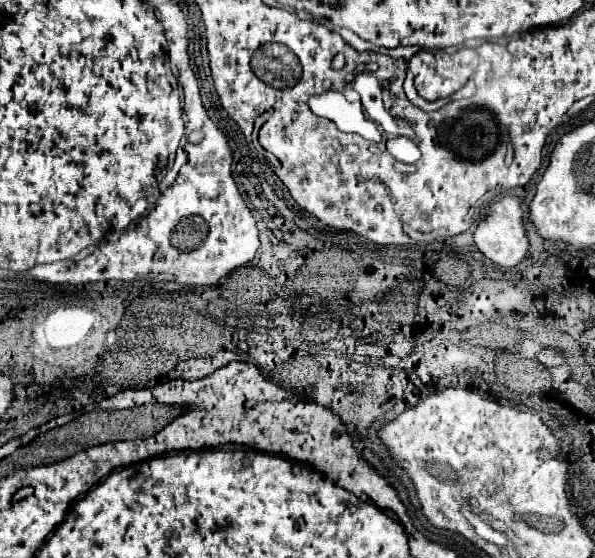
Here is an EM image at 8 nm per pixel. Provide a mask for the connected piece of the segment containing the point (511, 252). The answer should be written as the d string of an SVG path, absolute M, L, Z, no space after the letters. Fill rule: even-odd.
M505 196L501 200L497 200L495 204L491 204L489 214L485 216L485 220L481 220L477 224L475 230L475 244L477 250L489 258L493 264L501 266L501 268L513 268L517 266L529 248L527 236L525 236L525 228L523 228L523 210L521 210L521 198L515 196Z

